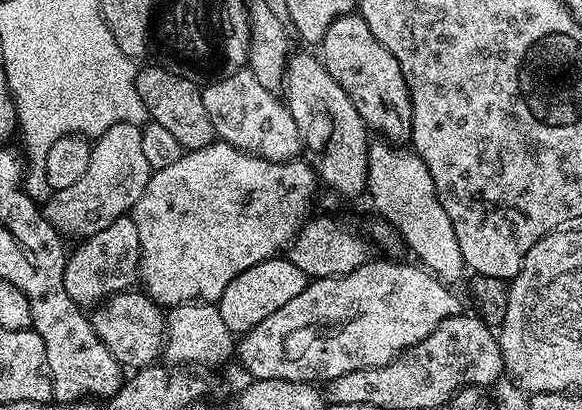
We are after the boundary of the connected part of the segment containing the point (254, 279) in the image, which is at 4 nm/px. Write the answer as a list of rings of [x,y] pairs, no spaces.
[[[273,257],[262,261],[258,265],[250,265],[244,273],[238,273],[230,285],[226,285],[226,293],[218,300],[218,306],[222,313],[222,321],[226,321],[226,329],[234,333],[243,333],[249,331],[258,325],[274,309],[282,309],[286,301],[294,301],[302,289],[308,287],[310,280],[307,275],[298,269],[287,257]]]

